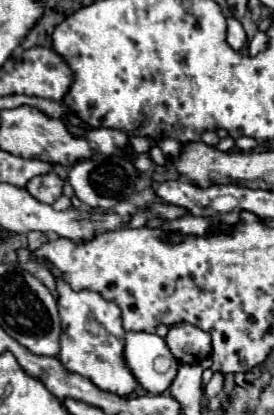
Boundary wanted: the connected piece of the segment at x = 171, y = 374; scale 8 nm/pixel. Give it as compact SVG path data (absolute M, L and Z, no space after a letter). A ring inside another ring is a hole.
M128 332L126 334L126 348L124 348L126 364L140 382L140 386L152 394L162 394L170 388L172 380L178 372L178 360L168 350L168 344L162 336L152 332ZM158 356L166 356L172 360L172 366L168 372L158 374L152 364Z

